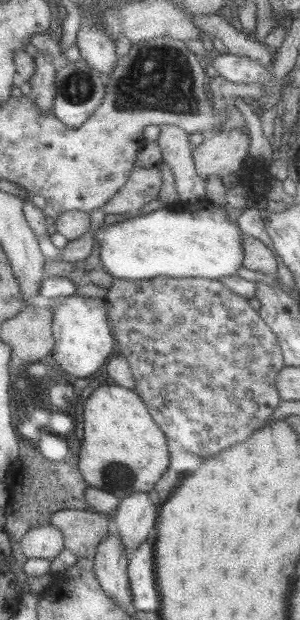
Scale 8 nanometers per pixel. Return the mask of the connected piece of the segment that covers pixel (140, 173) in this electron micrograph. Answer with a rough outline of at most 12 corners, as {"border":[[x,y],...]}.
{"border":[[158,165],[134,168],[104,205],[108,213],[138,210],[157,199]]}

